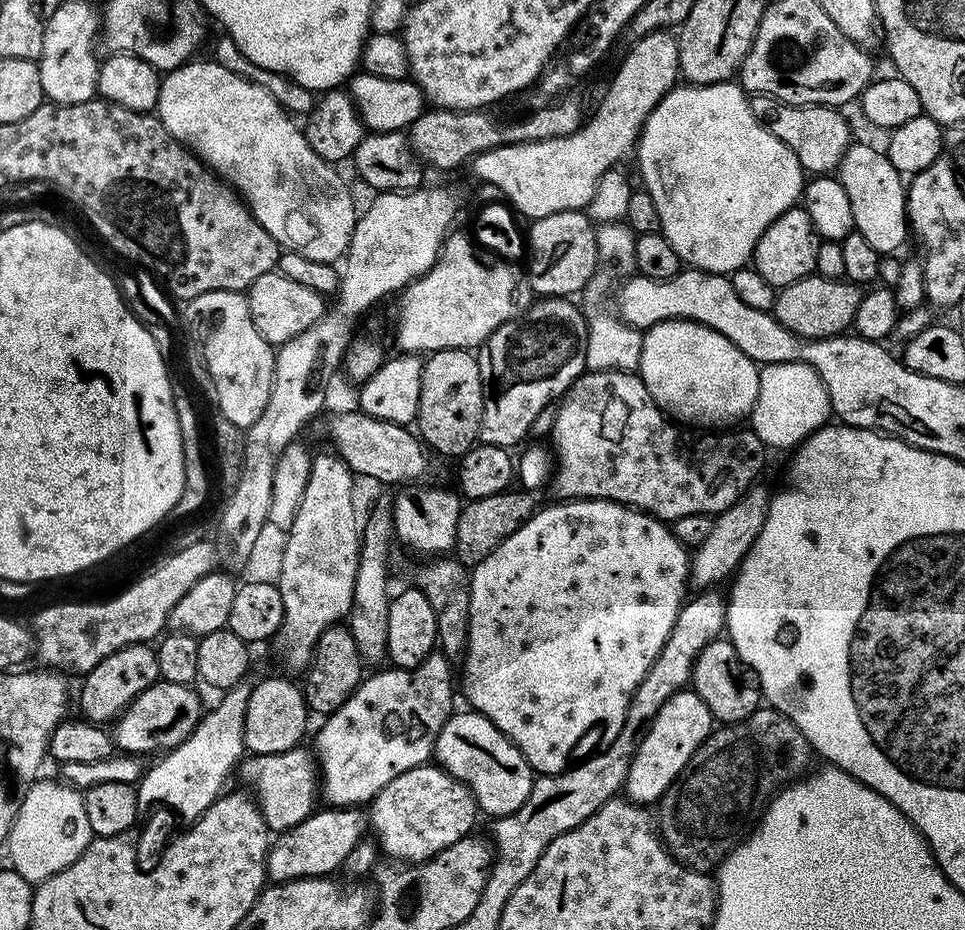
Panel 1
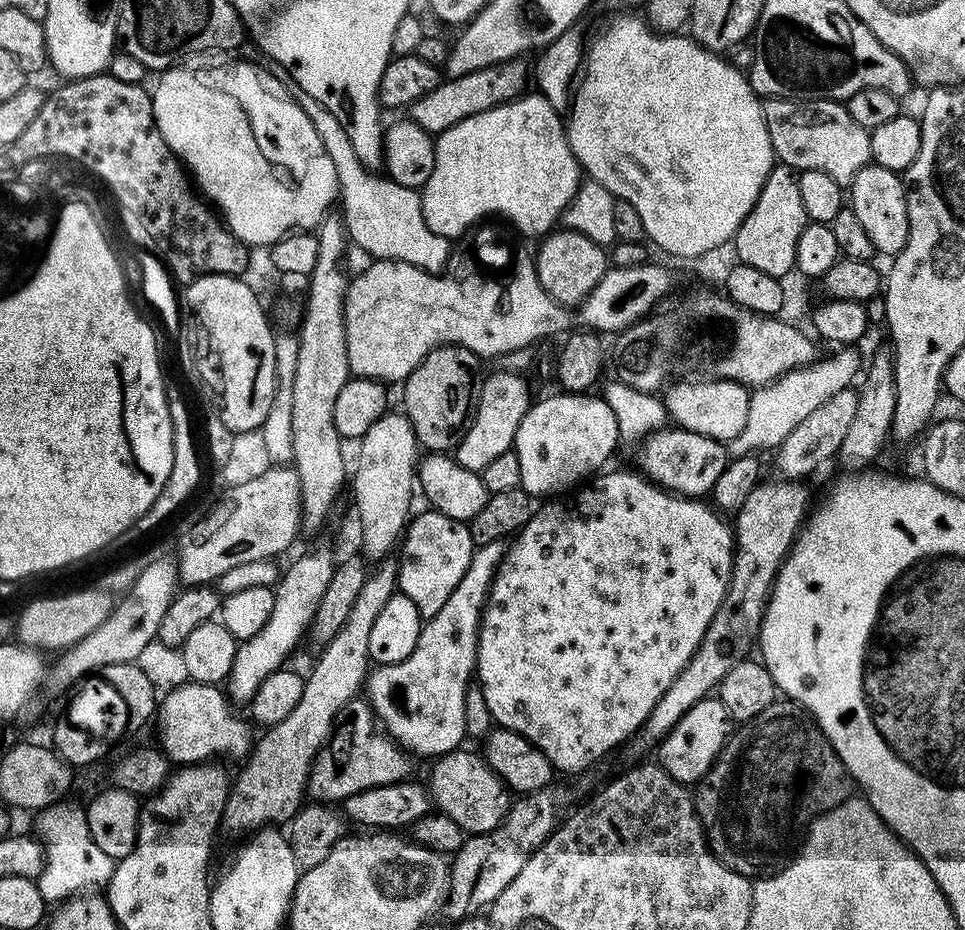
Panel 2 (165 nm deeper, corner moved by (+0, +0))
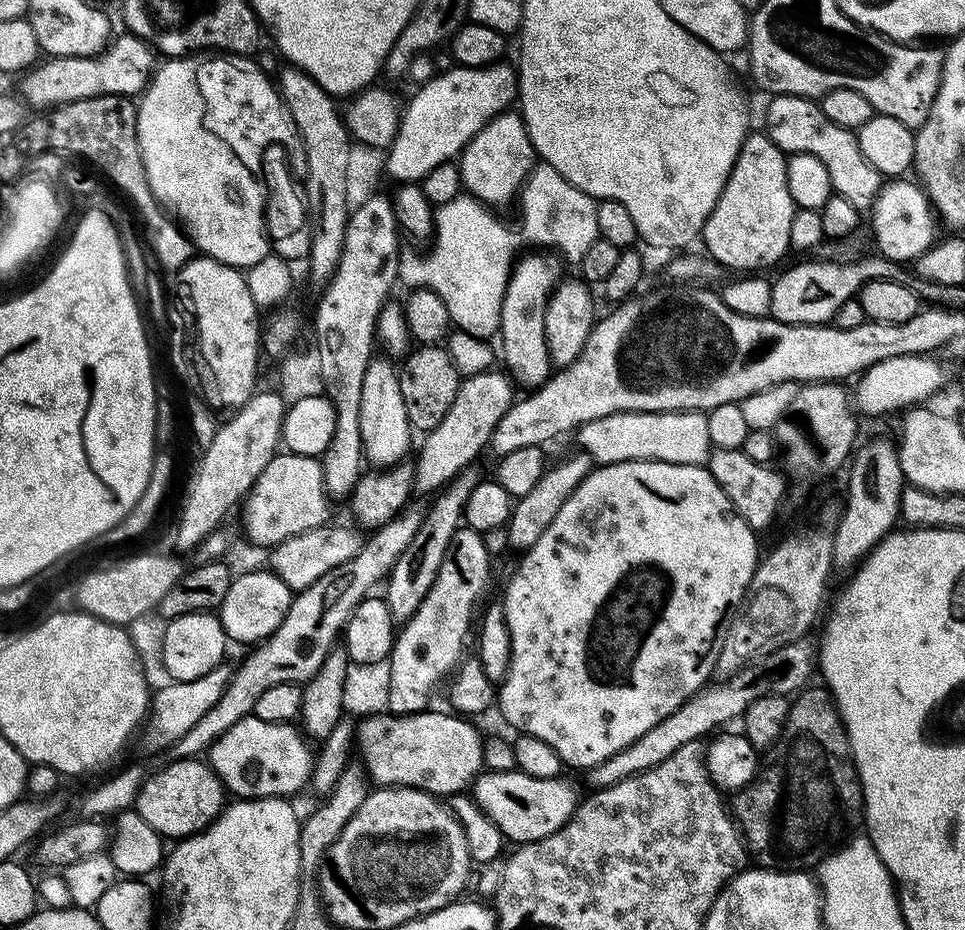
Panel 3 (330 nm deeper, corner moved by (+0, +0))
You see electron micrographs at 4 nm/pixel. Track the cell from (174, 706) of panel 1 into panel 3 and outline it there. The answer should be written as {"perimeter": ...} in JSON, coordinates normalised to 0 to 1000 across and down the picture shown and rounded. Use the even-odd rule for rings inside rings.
{"perimeter":[[[264,768],[251,772],[220,799],[213,810],[233,848],[241,857],[255,860],[277,856],[303,858],[306,852],[320,846],[323,834],[325,804],[318,800],[316,788],[306,777],[272,776]]]}

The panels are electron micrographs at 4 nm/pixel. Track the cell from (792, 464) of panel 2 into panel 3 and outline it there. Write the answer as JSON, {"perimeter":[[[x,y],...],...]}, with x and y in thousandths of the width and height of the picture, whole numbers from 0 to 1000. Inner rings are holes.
{"perimeter":[[[966,381],[918,385],[902,394],[886,410],[885,434],[899,447],[916,447],[919,443],[932,444],[946,437],[956,435],[978,413],[978,396]]]}

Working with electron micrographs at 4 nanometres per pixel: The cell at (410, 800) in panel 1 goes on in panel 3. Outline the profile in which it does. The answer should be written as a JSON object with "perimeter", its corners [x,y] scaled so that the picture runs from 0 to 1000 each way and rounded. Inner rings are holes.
{"perimeter":[[[532,828],[528,830],[498,829],[487,847],[487,855],[493,866],[516,888],[523,904],[532,909],[558,905],[574,897],[595,874],[601,863],[602,853],[597,853],[597,843],[581,832],[570,837],[553,837],[549,832]]]}

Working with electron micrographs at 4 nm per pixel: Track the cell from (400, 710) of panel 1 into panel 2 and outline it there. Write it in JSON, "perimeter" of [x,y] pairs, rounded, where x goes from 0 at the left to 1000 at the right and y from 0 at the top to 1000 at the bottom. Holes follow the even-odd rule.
{"perimeter":[[[520,581],[496,586],[458,656],[438,668],[429,703],[411,714],[387,717],[379,728],[379,752],[394,782],[428,814],[455,815],[482,799],[483,742],[491,731],[497,667],[523,592]]]}

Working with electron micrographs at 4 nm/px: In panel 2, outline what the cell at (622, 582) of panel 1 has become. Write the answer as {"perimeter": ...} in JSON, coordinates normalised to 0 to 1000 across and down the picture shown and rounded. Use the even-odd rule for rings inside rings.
{"perimeter":[[[659,505],[630,506],[623,506],[612,513],[613,525],[598,524],[592,531],[583,535],[569,537],[556,545],[549,561],[545,561],[545,566],[525,586],[522,602],[514,614],[509,634],[506,635],[502,662],[497,667],[492,726],[499,746],[504,746],[504,759],[508,759],[511,775],[519,784],[541,789],[541,794],[558,802],[558,806],[566,811],[577,831],[601,830],[604,826],[611,825],[633,804],[640,803],[650,791],[658,792],[666,784],[682,751],[690,746],[694,733],[698,733],[698,729],[707,725],[711,712],[715,712],[719,699],[723,699],[732,682],[732,673],[736,673],[752,639],[752,630],[759,616],[761,572],[755,560],[753,563],[750,560],[753,558],[737,541],[725,535],[702,533],[699,529],[691,529]]]}

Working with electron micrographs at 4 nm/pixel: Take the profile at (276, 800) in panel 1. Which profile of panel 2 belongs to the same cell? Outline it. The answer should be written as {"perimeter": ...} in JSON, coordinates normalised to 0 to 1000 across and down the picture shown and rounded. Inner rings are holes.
{"perimeter":[[[370,751],[350,763],[344,789],[323,820],[317,852],[327,862],[355,862],[375,849],[424,838],[426,819],[424,810],[394,782],[380,752]]]}

